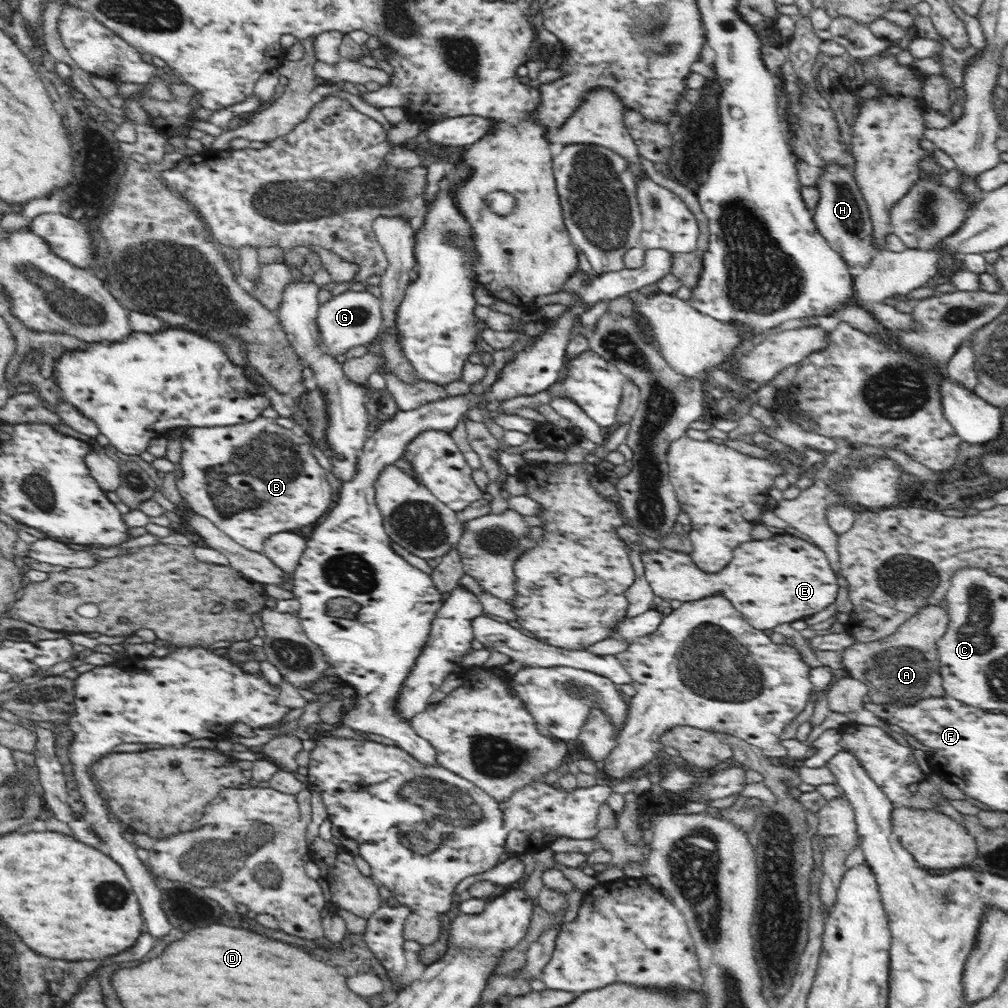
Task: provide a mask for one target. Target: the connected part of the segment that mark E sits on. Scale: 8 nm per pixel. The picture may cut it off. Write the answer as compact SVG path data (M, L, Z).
M775 531L771 539L752 539L739 544L734 549L732 560L714 574L700 570L691 555L683 552L641 548L640 557L644 577L654 596L690 602L716 593L724 595L740 614L746 616L746 622L759 632L823 612L835 602L840 588L826 553L820 547L779 531Z

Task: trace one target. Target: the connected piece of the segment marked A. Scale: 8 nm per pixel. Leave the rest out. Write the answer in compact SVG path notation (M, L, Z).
M939 605L920 608L894 635L872 643L856 643L842 652L843 676L857 679L869 690L870 703L878 705L914 704L929 697L944 697L939 672L937 643L950 624L948 612Z

